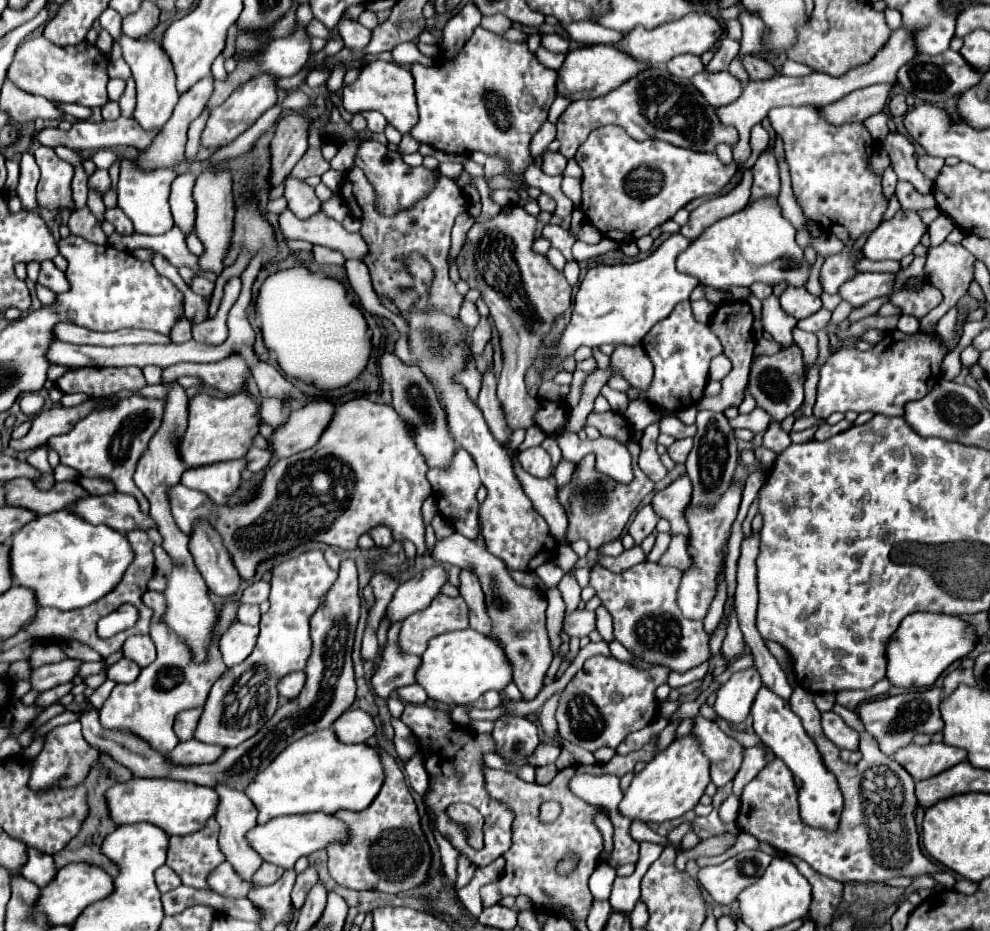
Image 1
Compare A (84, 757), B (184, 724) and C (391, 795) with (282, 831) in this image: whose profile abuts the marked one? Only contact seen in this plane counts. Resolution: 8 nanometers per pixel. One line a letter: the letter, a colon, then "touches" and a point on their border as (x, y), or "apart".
A: apart
B: apart
C: touches (348, 830)

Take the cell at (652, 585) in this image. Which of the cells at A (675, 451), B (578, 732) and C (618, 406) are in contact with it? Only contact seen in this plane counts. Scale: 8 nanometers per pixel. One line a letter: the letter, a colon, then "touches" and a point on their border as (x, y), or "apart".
A: apart
B: touches (662, 665)
C: apart

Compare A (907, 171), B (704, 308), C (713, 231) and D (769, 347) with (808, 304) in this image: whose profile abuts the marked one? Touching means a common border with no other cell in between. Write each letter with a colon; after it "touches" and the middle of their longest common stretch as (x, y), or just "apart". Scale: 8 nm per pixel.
A: apart
B: apart
C: touches (795, 286)
D: apart

